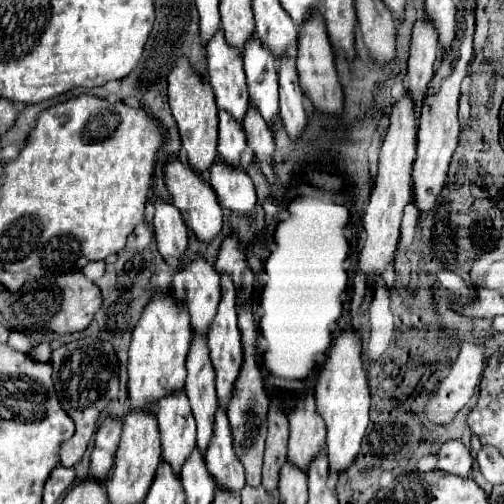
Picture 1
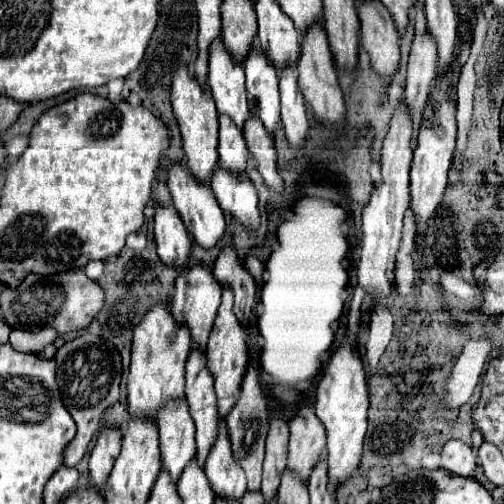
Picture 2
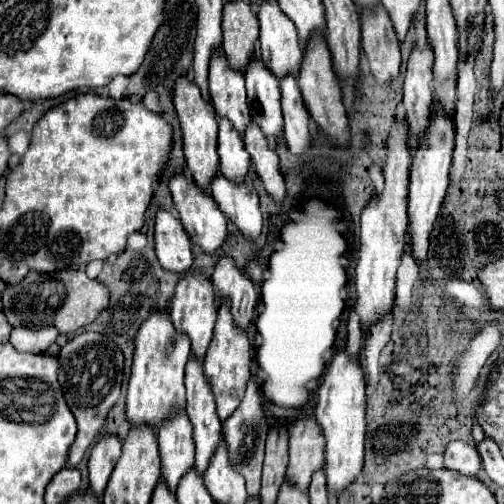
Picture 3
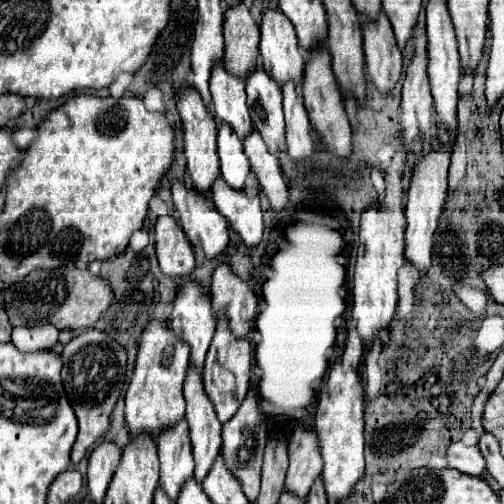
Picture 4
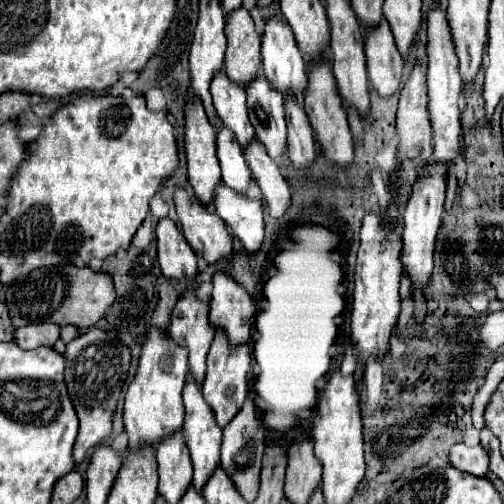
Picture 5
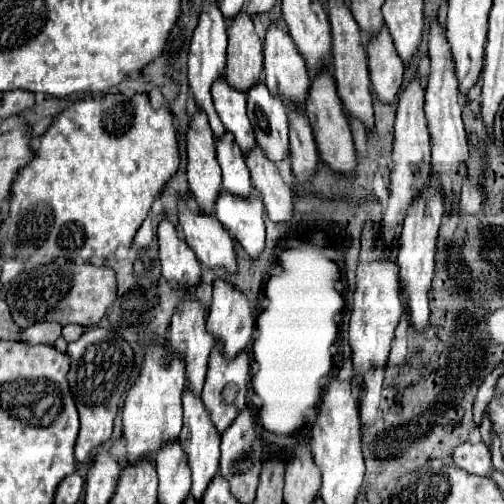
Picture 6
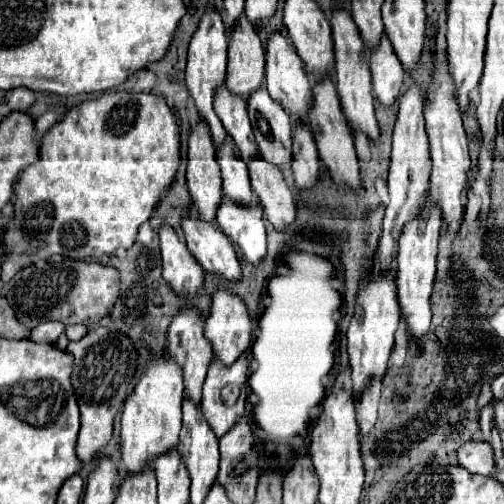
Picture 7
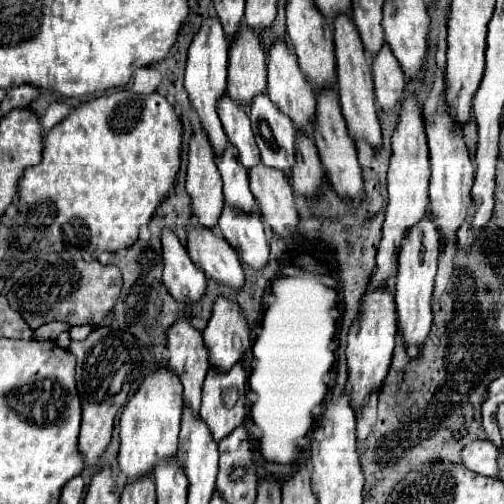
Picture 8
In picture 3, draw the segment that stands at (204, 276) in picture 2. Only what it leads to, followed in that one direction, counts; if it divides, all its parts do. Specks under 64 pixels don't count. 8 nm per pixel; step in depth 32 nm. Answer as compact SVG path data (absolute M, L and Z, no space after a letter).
M186 274L178 282L176 294L174 294L174 300L172 300L170 318L172 318L176 332L188 336L188 340L192 344L192 356L198 362L204 360L204 354L206 354L208 344L212 340L212 332L214 332L214 324L216 324L216 310L218 310L218 304L216 304L216 296L212 292L210 280L206 280L204 276L198 276L198 274Z

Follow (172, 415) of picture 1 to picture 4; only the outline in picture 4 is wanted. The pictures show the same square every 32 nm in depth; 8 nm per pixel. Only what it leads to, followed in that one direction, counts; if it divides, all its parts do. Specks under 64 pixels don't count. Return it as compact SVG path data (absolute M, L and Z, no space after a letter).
M184 420L172 428L172 432L162 432L158 446L160 458L160 490L168 494L172 502L178 500L178 494L188 478L192 478L192 450L188 448L188 426Z

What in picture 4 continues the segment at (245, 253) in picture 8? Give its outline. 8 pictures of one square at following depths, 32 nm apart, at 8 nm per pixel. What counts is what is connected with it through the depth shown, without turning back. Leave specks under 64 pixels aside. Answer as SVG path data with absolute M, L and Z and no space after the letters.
M216 180L216 188L212 190L212 200L216 204L216 210L226 218L230 228L242 238L242 242L248 248L260 244L264 222L258 198L248 198L246 192L228 188L224 180Z

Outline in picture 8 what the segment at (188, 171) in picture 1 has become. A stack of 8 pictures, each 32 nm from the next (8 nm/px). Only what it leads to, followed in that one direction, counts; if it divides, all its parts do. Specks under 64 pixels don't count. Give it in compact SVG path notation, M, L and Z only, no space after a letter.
M192 222L188 228L188 254L206 278L236 290L244 286L244 272L236 250L216 232L208 232Z

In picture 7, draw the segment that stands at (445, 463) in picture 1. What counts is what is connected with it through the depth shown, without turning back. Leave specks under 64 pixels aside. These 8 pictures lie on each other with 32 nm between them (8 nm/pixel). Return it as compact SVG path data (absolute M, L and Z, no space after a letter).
M468 442L458 450L458 462L472 474L494 476L494 448L488 442Z

